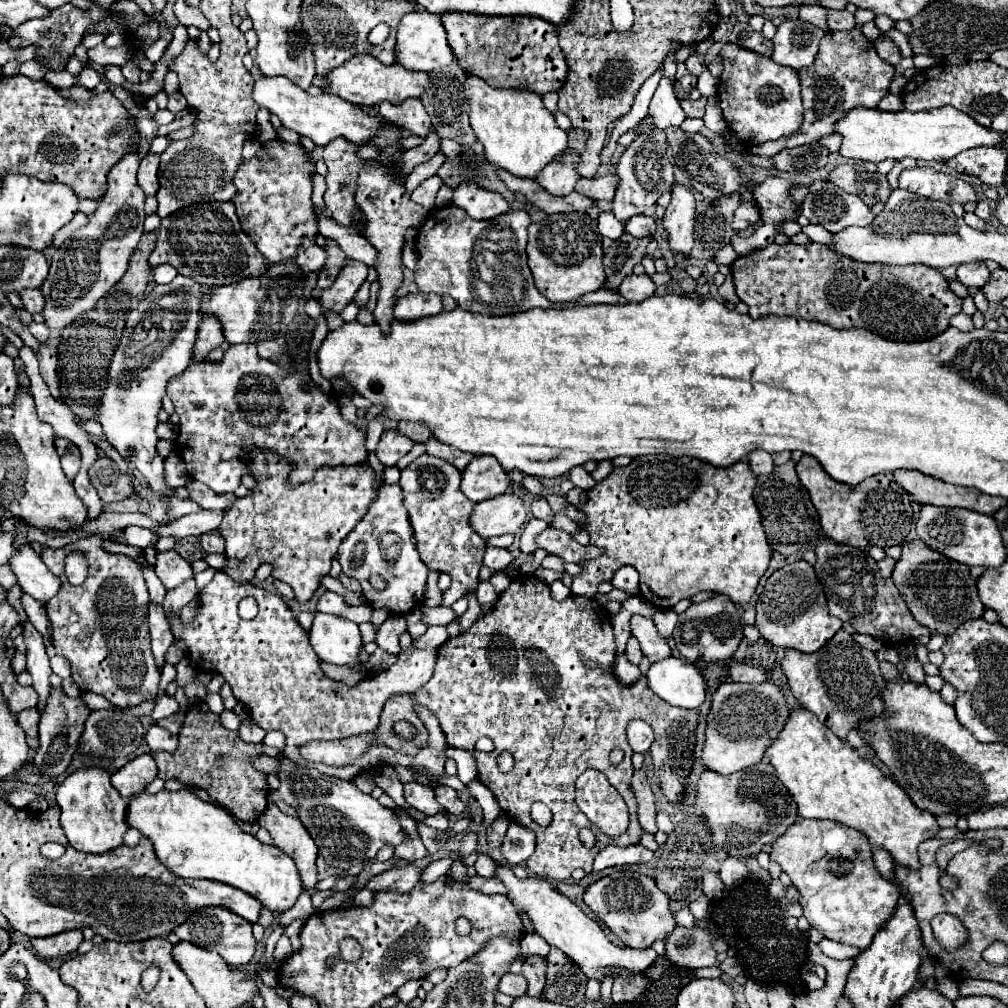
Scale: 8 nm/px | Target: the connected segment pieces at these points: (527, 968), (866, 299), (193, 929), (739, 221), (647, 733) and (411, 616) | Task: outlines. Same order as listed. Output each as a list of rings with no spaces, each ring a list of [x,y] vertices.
[[[531,955],[523,963],[523,977],[529,981],[527,995],[539,997],[545,987],[545,957]]]
[[[771,243],[765,249],[751,251],[749,255],[739,257],[731,265],[731,273],[737,295],[749,307],[749,315],[753,319],[765,315],[779,315],[779,317],[797,315],[837,329],[861,327],[891,341],[927,341],[943,333],[949,327],[949,319],[961,313],[961,299],[949,289],[949,283],[937,269],[925,265],[891,267],[881,263],[857,263],[849,257],[841,257],[829,251],[829,247],[821,243],[807,243],[807,245]]]
[[[221,907],[197,909],[197,913],[187,917],[187,921],[183,925],[179,925],[173,933],[181,941],[189,941],[197,947],[217,951],[227,961],[227,965],[247,965],[251,961],[251,957],[255,953],[255,945],[257,945],[253,939],[253,933],[251,933],[251,923],[245,921],[243,917],[237,917],[233,911],[221,909]]]
[[[745,191],[743,193],[743,199],[735,211],[735,217],[733,217],[733,231],[743,231],[747,229],[749,225],[755,225],[759,219],[759,209],[753,205],[753,199],[751,199],[751,193]]]
[[[635,719],[635,721],[631,721],[627,725],[627,741],[629,741],[629,745],[631,745],[633,751],[645,753],[645,751],[649,751],[651,743],[655,741],[653,729],[645,721]]]
[[[413,609],[413,613],[405,613],[403,615],[405,617],[405,621],[407,621],[407,631],[411,633],[411,637],[413,639],[417,639],[421,633],[425,633],[425,629],[427,629],[427,625],[423,623],[423,611],[421,609]]]

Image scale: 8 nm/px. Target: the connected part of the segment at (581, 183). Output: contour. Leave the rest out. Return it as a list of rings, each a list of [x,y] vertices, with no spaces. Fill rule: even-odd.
[[[603,175],[603,177],[595,177],[595,179],[579,179],[575,183],[575,191],[599,201],[599,199],[607,199],[611,201],[615,197],[615,189],[617,189],[617,175]]]

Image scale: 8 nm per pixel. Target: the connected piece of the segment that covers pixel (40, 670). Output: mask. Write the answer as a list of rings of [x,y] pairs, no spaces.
[[[25,619],[23,623],[23,637],[25,637],[25,645],[27,645],[27,671],[33,677],[33,689],[39,693],[39,705],[37,709],[43,711],[45,701],[49,697],[51,685],[49,685],[49,675],[51,675],[51,667],[49,667],[49,657],[45,653],[45,645],[41,639],[41,633],[33,627],[33,623],[29,619]]]

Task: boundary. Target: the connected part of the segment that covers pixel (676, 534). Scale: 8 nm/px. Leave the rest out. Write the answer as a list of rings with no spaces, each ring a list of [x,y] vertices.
[[[651,455],[651,457],[633,459],[627,467],[615,467],[607,479],[603,479],[601,483],[597,483],[593,489],[587,491],[587,501],[581,507],[581,511],[585,513],[585,525],[583,525],[583,529],[587,529],[587,533],[591,537],[591,545],[605,547],[605,555],[599,557],[599,559],[591,559],[591,561],[581,561],[579,563],[581,565],[581,573],[573,577],[571,593],[573,595],[581,595],[581,597],[595,597],[599,583],[611,581],[611,577],[613,577],[613,573],[617,569],[621,569],[623,565],[631,565],[639,573],[641,597],[647,599],[657,609],[671,609],[681,599],[687,599],[687,597],[691,597],[695,593],[699,593],[699,591],[715,591],[715,593],[727,595],[727,597],[731,597],[731,601],[735,605],[749,603],[749,599],[755,593],[755,587],[757,587],[759,579],[763,577],[763,573],[769,567],[769,559],[771,559],[771,553],[773,553],[771,545],[767,543],[763,525],[759,523],[759,511],[757,511],[755,501],[753,501],[753,489],[755,489],[755,475],[749,469],[747,461],[741,461],[741,463],[735,463],[731,467],[721,469],[721,467],[713,467],[709,463],[703,463],[699,459],[691,459],[691,457],[679,457],[677,459],[677,457],[669,457],[669,455]]]

